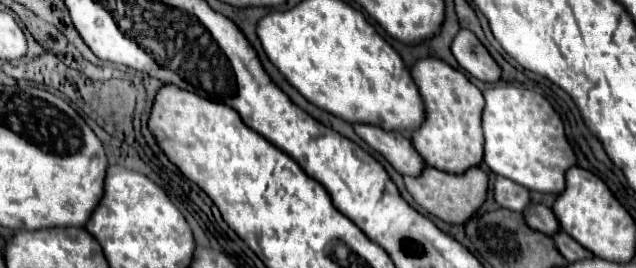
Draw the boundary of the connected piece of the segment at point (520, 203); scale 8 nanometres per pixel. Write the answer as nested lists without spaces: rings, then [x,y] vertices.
[[[496,177],[494,195],[496,201],[510,211],[524,211],[530,205],[530,191],[506,177]]]

